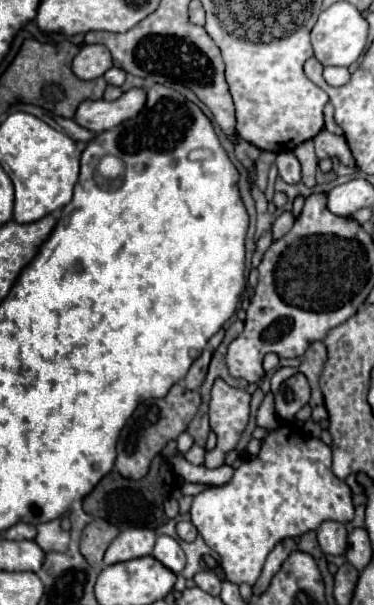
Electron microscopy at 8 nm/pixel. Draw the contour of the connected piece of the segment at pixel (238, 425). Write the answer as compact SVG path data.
M217 379L213 383L209 419L211 429L217 435L217 445L205 455L205 467L221 467L225 463L225 455L235 449L249 421L249 403L251 395L245 389L229 387L223 379Z

